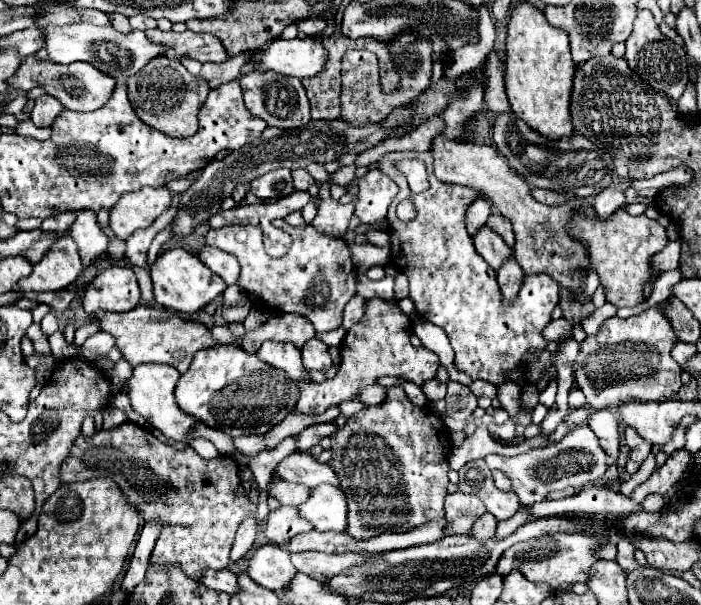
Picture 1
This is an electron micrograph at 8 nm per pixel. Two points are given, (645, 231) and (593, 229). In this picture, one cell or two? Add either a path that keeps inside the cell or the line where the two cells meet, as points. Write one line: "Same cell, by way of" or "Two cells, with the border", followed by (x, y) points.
Same cell, by way of (619, 225)

